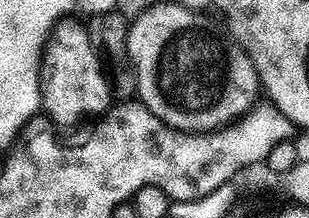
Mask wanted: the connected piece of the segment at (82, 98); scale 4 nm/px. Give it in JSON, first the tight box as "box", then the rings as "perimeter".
{"box":[40,17,114,129],"perimeter":[[[65,17],[52,28],[40,57],[40,106],[61,129],[72,129],[89,117],[99,117],[114,103],[105,64],[96,54],[87,26],[72,18]]]}

